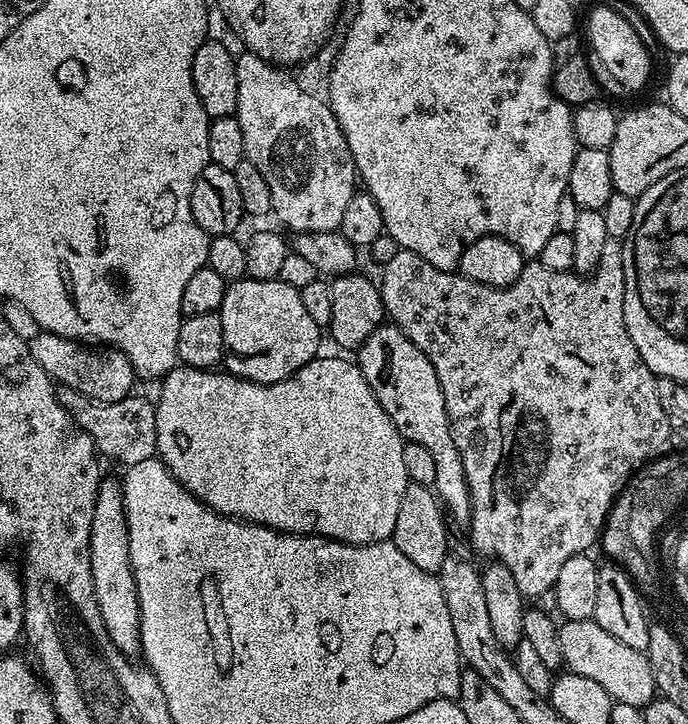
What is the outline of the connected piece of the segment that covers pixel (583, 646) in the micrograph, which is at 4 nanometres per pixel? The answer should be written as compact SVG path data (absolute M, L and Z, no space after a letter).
M564 620L559 625L563 667L574 674L583 674L602 685L613 701L626 706L644 707L657 695L654 670L645 653L618 642L596 620Z

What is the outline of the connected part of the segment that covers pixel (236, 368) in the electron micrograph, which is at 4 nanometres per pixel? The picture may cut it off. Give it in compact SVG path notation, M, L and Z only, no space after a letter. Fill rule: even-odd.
M280 279L233 280L228 284L220 307L223 367L231 375L259 384L273 384L290 378L302 366L317 359L322 329L302 306L300 290Z

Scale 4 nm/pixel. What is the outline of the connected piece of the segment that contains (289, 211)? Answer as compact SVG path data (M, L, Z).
M247 50L241 51L236 56L236 73L238 74L238 106L236 107L236 121L238 126L242 126L242 138L246 142L245 157L250 162L254 162L254 166L258 166L258 170L262 170L262 178L266 178L266 182L270 185L270 202L272 203L272 212L277 216L286 227L292 228L293 233L297 232L335 232L339 229L342 222L342 214L346 211L346 205L350 202L353 192L358 188L358 177L356 167L352 161L350 154L350 146L346 146L346 138L342 134L342 130L338 126L338 122L334 118L331 108L323 99L320 100L312 92L307 92L294 77L291 71L285 70L283 67L266 62L262 58L258 58L258 54Z

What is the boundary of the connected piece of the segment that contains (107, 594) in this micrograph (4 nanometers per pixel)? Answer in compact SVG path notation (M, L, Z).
M101 479L98 498L94 502L94 522L90 525L90 578L94 578L94 598L98 598L98 610L102 614L102 626L110 634L110 642L118 646L123 656L135 657L140 647L140 603L138 588L134 582L134 570L130 562L130 530L126 526L126 506L124 505L124 485L119 479Z

